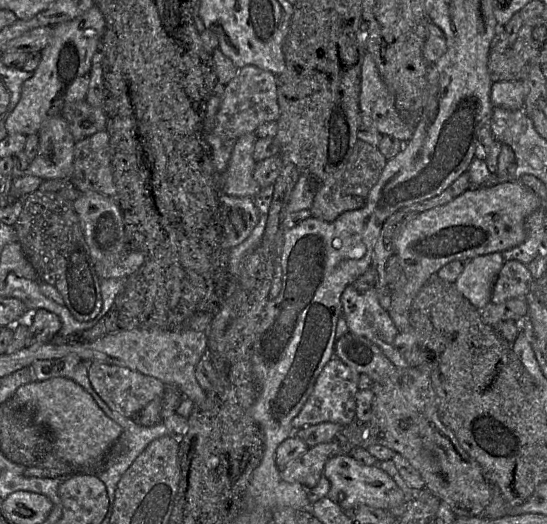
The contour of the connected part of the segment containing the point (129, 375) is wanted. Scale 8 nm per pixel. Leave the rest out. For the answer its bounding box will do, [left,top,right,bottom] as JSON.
[88,361,166,417]

